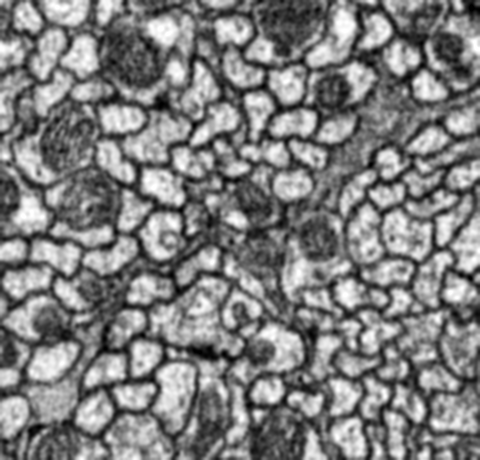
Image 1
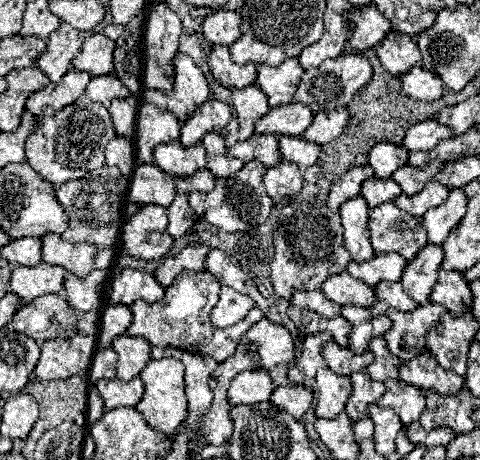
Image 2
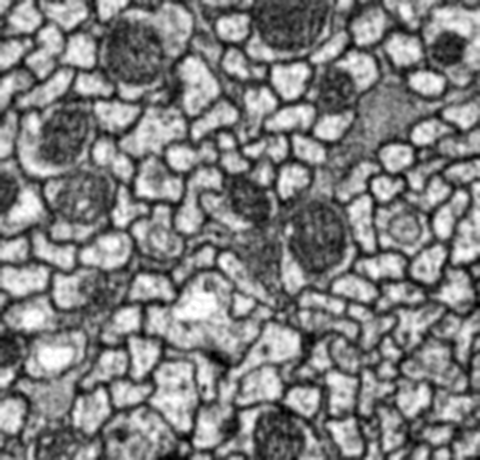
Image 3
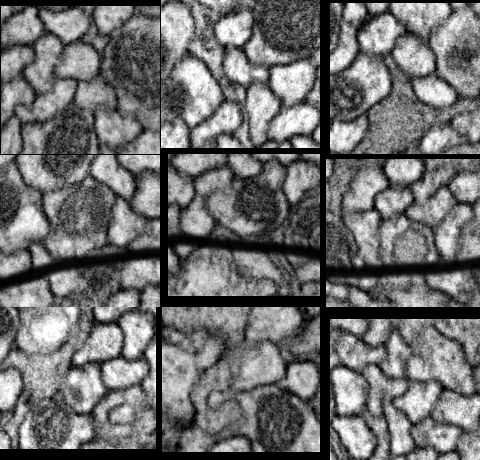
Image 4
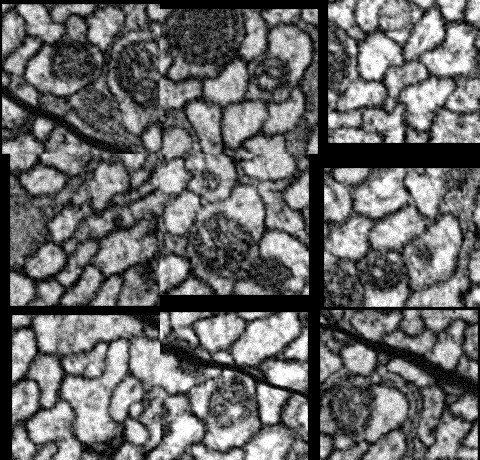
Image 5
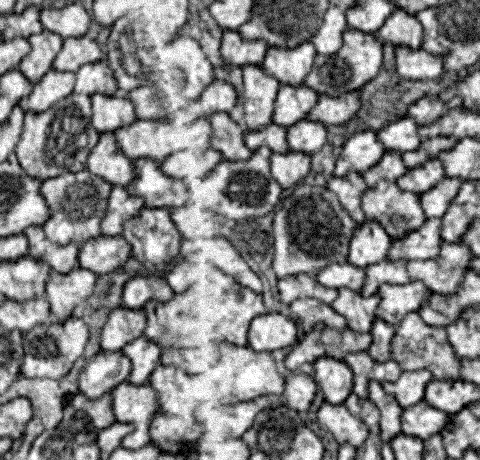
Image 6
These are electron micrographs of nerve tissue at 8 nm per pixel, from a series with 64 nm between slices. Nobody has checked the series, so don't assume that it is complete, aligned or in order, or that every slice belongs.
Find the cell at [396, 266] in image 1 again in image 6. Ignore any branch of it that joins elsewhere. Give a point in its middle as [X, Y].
[371, 243]

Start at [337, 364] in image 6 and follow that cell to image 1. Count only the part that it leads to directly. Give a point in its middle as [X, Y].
[346, 395]

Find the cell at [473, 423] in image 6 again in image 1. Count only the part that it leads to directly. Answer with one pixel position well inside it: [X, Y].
[479, 447]

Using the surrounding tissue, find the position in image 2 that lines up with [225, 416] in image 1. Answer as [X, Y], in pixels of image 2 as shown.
[212, 415]

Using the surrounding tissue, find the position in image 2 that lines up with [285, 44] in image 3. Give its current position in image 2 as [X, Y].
[276, 43]

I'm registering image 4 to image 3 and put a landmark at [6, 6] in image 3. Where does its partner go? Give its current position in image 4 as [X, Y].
[7, 16]

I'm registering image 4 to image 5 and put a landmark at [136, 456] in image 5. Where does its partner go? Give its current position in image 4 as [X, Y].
[199, 442]

